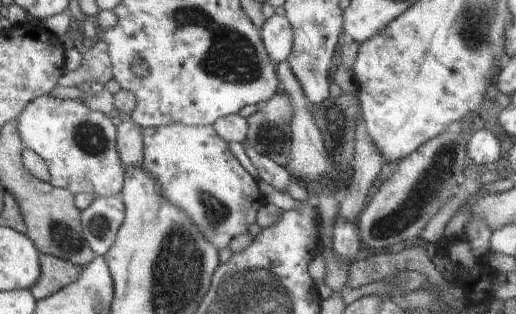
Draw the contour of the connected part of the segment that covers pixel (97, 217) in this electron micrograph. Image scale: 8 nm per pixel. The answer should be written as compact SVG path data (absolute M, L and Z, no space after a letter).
M95 197L81 211L82 231L85 240L96 255L104 257L114 243L124 219L125 205L117 197Z

